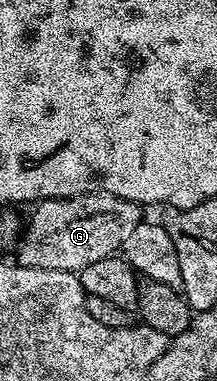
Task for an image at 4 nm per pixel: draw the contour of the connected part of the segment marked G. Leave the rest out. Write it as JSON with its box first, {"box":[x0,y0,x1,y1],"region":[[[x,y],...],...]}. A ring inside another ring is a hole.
{"box":[16,194,144,272],"region":[[[77,194],[75,198],[49,198],[37,203],[16,247],[17,261],[38,269],[81,272],[96,260],[117,255],[132,228],[144,221],[143,207],[111,194]]]}

